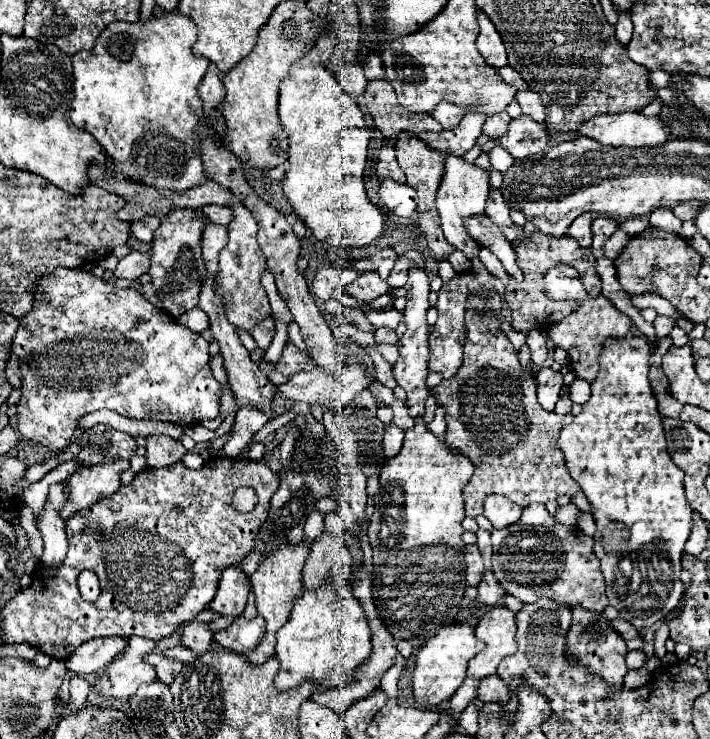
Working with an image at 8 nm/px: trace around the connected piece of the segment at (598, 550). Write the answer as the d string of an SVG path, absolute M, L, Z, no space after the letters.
M626 336L624 340L608 340L604 344L604 350L600 354L600 372L596 376L596 380L592 382L592 396L586 404L582 404L582 412L578 416L574 416L574 420L562 428L560 438L558 438L558 448L564 454L566 466L570 476L578 482L578 486L582 488L584 496L590 502L592 508L592 516L596 522L596 534L594 534L594 554L600 560L600 570L606 582L606 596L610 606L614 606L620 612L620 618L628 620L636 630L648 630L652 628L658 620L662 620L672 608L676 608L676 604L682 598L682 582L680 582L680 572L682 572L682 554L684 554L684 544L692 532L692 510L688 508L688 500L684 496L684 486L682 486L682 478L684 472L680 472L680 468L676 468L676 464L672 462L672 458L666 452L666 438L664 438L664 428L662 428L662 416L658 412L658 404L656 398L652 394L650 388L650 380L648 380L648 368L650 368L650 354L652 348L648 344L648 340L644 336Z

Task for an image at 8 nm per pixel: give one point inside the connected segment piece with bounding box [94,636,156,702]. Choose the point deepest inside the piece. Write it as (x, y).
(123, 676)

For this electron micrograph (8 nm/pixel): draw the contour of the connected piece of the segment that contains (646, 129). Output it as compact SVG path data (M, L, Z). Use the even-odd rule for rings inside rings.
M620 112L594 116L580 128L582 136L594 138L610 146L664 146L670 140L670 130L660 118L650 118L640 112Z

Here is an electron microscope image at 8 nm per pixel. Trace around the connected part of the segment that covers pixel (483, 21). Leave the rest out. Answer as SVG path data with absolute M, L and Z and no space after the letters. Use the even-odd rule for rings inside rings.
M478 12L478 24L480 24L480 36L476 40L476 46L478 46L480 54L484 56L486 64L490 64L494 68L506 66L508 58L506 58L504 42L484 12Z

